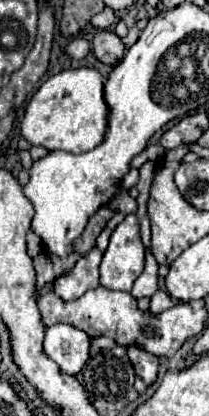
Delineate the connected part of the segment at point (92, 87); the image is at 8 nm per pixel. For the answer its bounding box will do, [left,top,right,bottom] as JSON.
[21,66,107,154]

